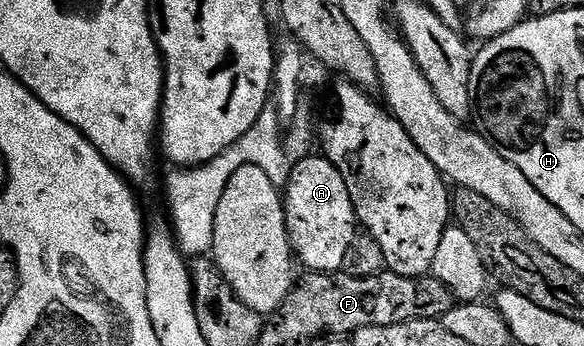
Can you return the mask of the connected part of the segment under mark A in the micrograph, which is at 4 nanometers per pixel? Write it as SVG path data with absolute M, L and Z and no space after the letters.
M307 155L295 160L294 170L284 186L284 204L286 206L286 226L288 227L288 239L290 248L296 258L297 264L303 270L312 273L339 272L344 263L344 254L352 239L360 231L358 216L352 203L352 195L348 195L348 183L344 183L344 175L336 171L336 167L324 155Z

